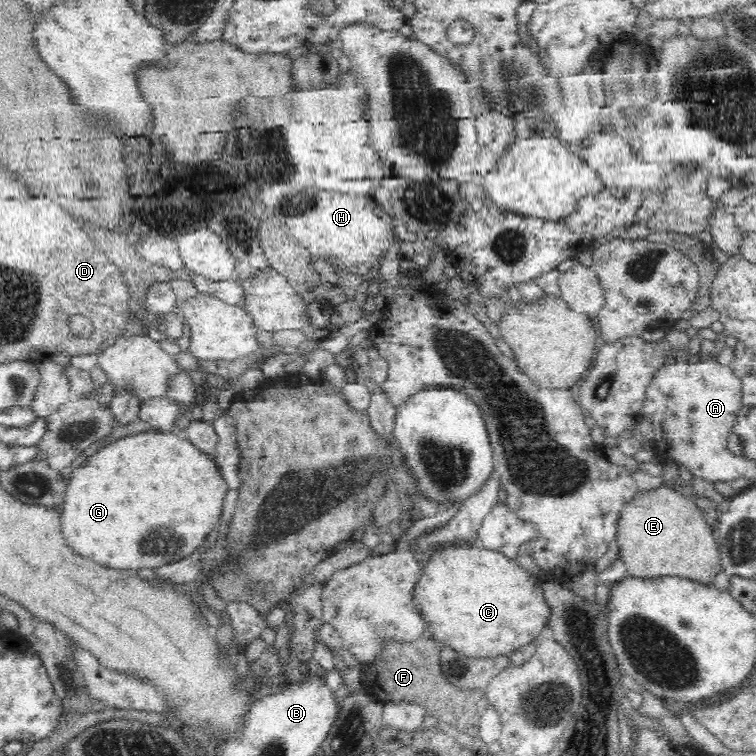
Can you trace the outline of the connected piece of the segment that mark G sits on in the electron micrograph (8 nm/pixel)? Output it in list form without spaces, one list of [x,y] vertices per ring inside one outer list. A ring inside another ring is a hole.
[[[149,430],[126,436],[114,443],[94,448],[86,457],[86,462],[79,468],[75,468],[71,477],[65,494],[64,503],[62,504],[61,521],[64,532],[64,537],[70,548],[74,548],[74,553],[90,558],[98,564],[106,564],[108,568],[120,568],[124,570],[140,570],[140,568],[157,569],[158,567],[172,564],[190,556],[198,550],[198,547],[204,544],[204,540],[210,530],[218,524],[218,518],[222,514],[222,504],[224,504],[224,496],[230,490],[226,480],[223,480],[223,475],[216,465],[214,456],[202,452],[201,449],[196,448],[194,444],[190,443],[187,438],[178,437],[173,433],[160,433],[158,431]]]

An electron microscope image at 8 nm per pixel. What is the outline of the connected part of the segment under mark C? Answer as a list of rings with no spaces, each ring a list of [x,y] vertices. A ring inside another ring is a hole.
[[[476,542],[466,543],[460,547],[450,547],[447,545],[446,547],[436,549],[436,553],[430,556],[428,564],[423,566],[418,582],[416,582],[414,590],[412,590],[412,600],[414,601],[414,606],[418,608],[422,618],[426,621],[425,628],[428,628],[438,642],[448,648],[453,648],[460,655],[490,658],[502,656],[502,654],[511,654],[514,650],[527,646],[548,633],[547,621],[549,620],[551,607],[546,603],[544,593],[542,593],[542,589],[537,585],[538,581],[526,568],[520,567],[517,560],[502,555],[502,552],[480,547]]]

